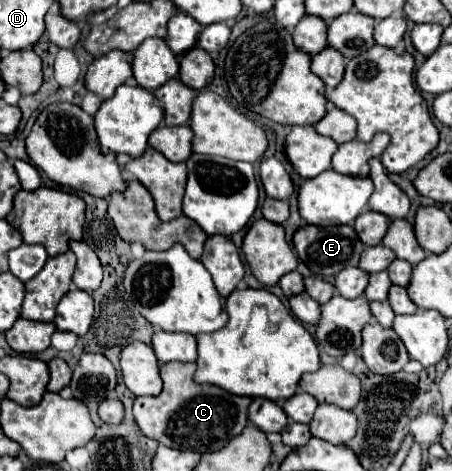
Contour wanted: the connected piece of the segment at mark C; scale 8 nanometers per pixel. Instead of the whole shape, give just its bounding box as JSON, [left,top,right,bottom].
[134,363,250,453]

